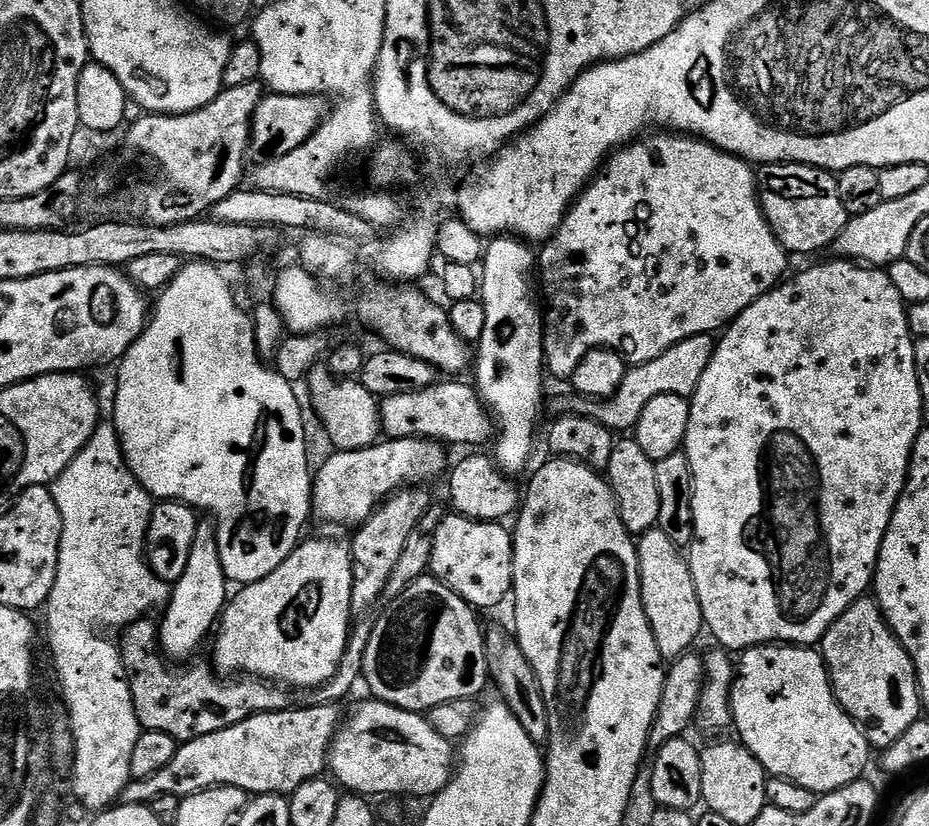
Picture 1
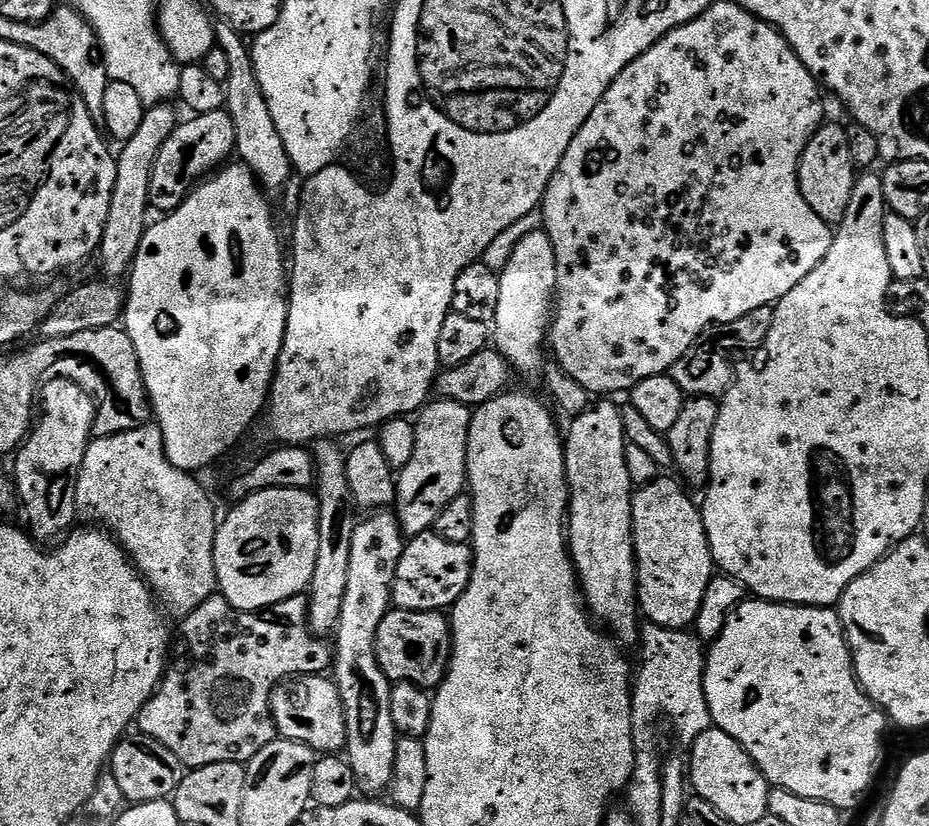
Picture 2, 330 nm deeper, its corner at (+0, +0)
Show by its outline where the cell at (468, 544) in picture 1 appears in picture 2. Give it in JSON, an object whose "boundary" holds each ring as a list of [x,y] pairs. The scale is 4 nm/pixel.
{"boundary":[[[429,530],[413,536],[404,545],[392,583],[392,604],[408,612],[439,612],[459,602],[472,577],[471,543],[446,542]]]}

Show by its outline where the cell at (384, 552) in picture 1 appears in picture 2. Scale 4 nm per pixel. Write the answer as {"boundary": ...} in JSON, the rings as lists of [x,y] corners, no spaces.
{"boundary":[[[436,398],[415,417],[414,452],[410,462],[406,462],[406,466],[399,469],[397,476],[400,477],[396,484],[394,480],[394,515],[405,537],[421,536],[429,531],[444,507],[465,491],[468,475],[468,427],[472,425],[473,415],[471,407]]]}

